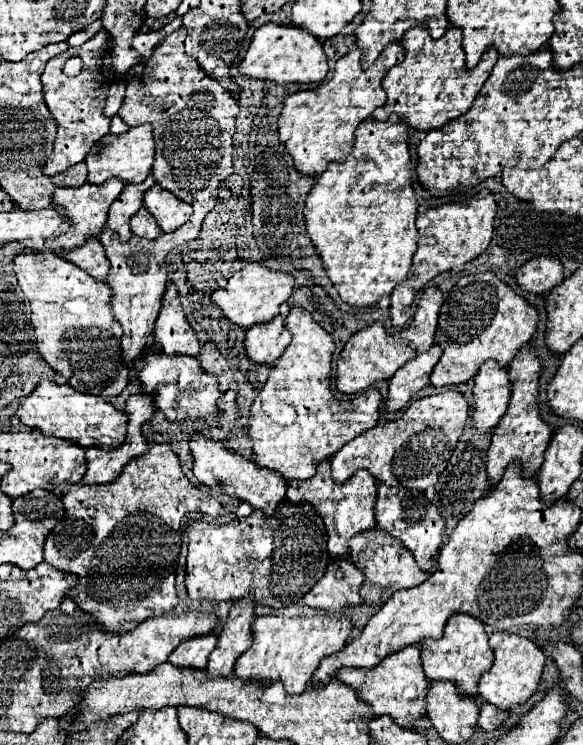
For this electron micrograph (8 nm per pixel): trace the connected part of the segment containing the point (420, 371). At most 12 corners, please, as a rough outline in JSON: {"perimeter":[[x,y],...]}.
{"perimeter":[[433,344],[389,380],[387,410],[403,410],[429,384],[441,346]]}

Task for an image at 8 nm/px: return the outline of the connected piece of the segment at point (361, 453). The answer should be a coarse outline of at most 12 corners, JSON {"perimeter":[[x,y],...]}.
{"perimeter":[[457,390],[419,398],[331,458],[385,486],[437,484],[463,434]]}

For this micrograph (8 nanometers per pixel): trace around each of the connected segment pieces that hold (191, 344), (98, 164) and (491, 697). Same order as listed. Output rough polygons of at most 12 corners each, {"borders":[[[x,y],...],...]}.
{"borders":[[[173,284],[155,322],[163,352],[197,356],[201,344]],[[149,124],[107,134],[85,158],[87,182],[151,174]],[[493,632],[495,662],[479,696],[501,710],[537,690],[545,654],[531,640]]]}

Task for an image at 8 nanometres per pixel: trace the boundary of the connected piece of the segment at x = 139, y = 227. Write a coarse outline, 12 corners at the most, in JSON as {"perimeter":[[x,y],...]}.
{"perimeter":[[141,208],[131,218],[131,230],[141,238],[159,238],[163,230]]}

